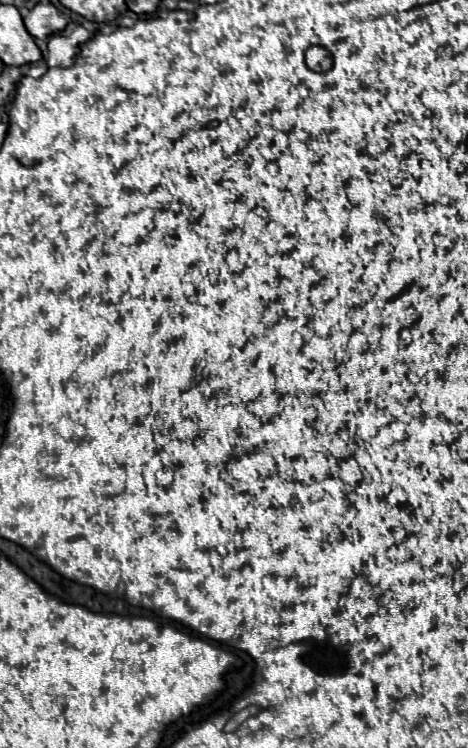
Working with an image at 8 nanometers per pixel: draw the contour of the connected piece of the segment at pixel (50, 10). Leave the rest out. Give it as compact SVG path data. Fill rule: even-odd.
M40 2L28 12L28 16L24 18L24 24L34 38L46 40L50 34L64 30L68 24L68 18L54 4Z

